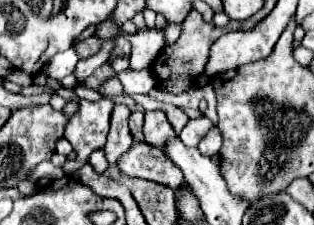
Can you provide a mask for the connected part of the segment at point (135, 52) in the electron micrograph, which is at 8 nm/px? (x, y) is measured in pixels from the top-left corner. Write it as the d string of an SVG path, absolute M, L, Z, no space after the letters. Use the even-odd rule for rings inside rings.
M154 28L142 30L142 32L136 32L134 36L128 36L128 40L132 44L130 66L134 70L142 70L142 68L148 68L158 56L158 50L164 44L164 32L158 32Z

